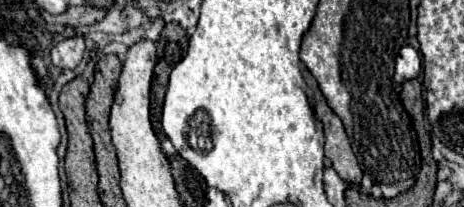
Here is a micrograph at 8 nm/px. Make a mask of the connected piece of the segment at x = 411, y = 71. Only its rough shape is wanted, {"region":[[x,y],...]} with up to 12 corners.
{"region":[[403,46],[395,58],[395,82],[417,78],[421,56]]}

